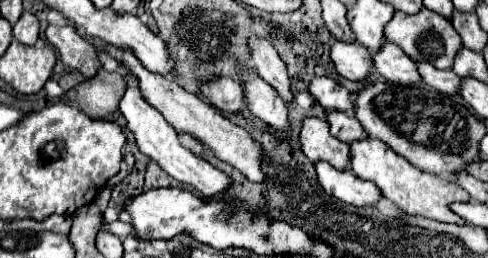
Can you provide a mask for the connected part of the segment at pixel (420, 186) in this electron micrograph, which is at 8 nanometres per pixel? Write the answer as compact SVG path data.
M369 138L357 144L351 144L351 170L369 182L375 182L383 196L389 198L391 202L395 202L399 206L401 212L409 214L409 216L423 216L423 218L431 218L437 222L451 222L451 224L465 224L465 220L461 220L451 208L449 204L453 202L469 202L469 194L457 186L455 182L447 180L447 178L439 178L439 176L429 176L421 170L417 170L411 162L407 162L403 156L395 154L393 150L389 150L381 140L377 138Z

